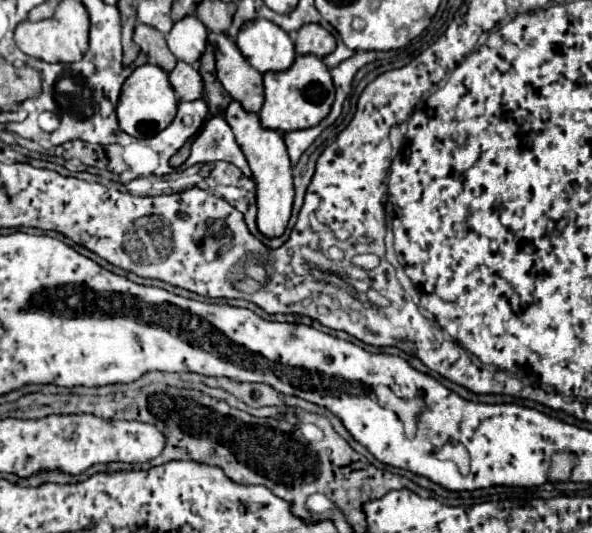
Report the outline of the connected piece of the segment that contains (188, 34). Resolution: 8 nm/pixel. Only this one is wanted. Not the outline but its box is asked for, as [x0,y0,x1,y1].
[165,16,207,64]

